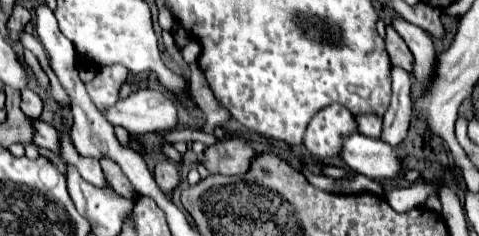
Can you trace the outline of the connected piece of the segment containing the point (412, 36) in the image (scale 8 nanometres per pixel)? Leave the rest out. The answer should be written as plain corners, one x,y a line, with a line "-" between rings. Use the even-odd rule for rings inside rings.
391,16
391,26
405,40
405,44
409,46
409,50
415,56
413,76
421,84
427,82
427,78
431,78
431,62
435,62
435,48
433,48
429,34
425,30
421,30
419,26
415,26
403,18
395,18
395,16

